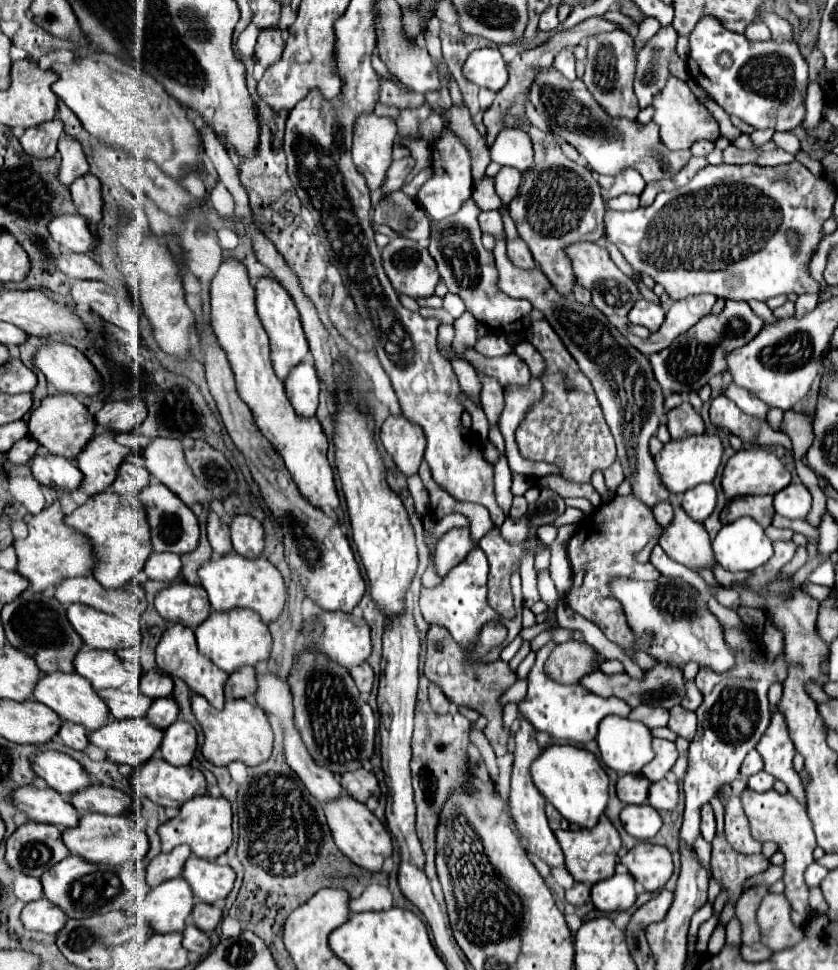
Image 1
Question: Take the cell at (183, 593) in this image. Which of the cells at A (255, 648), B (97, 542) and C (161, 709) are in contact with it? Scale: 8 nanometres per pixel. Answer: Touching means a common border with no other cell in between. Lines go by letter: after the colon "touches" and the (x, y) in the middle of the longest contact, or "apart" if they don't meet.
A: touches (202, 620)
B: apart
C: apart

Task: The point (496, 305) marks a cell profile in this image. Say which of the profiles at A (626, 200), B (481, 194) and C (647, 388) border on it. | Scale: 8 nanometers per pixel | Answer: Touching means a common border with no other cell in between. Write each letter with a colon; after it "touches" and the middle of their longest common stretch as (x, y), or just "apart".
A: apart
B: touches (475, 204)
C: touches (501, 290)

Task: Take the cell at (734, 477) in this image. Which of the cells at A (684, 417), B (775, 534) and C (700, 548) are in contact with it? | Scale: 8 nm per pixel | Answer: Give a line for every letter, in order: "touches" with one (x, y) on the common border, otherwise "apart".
A: apart
B: apart
C: apart

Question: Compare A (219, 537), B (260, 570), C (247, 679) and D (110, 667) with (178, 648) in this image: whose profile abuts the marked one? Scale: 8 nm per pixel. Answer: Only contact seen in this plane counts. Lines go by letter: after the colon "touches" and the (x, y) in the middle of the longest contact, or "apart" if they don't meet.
A: apart
B: apart
C: touches (223, 687)
D: apart

